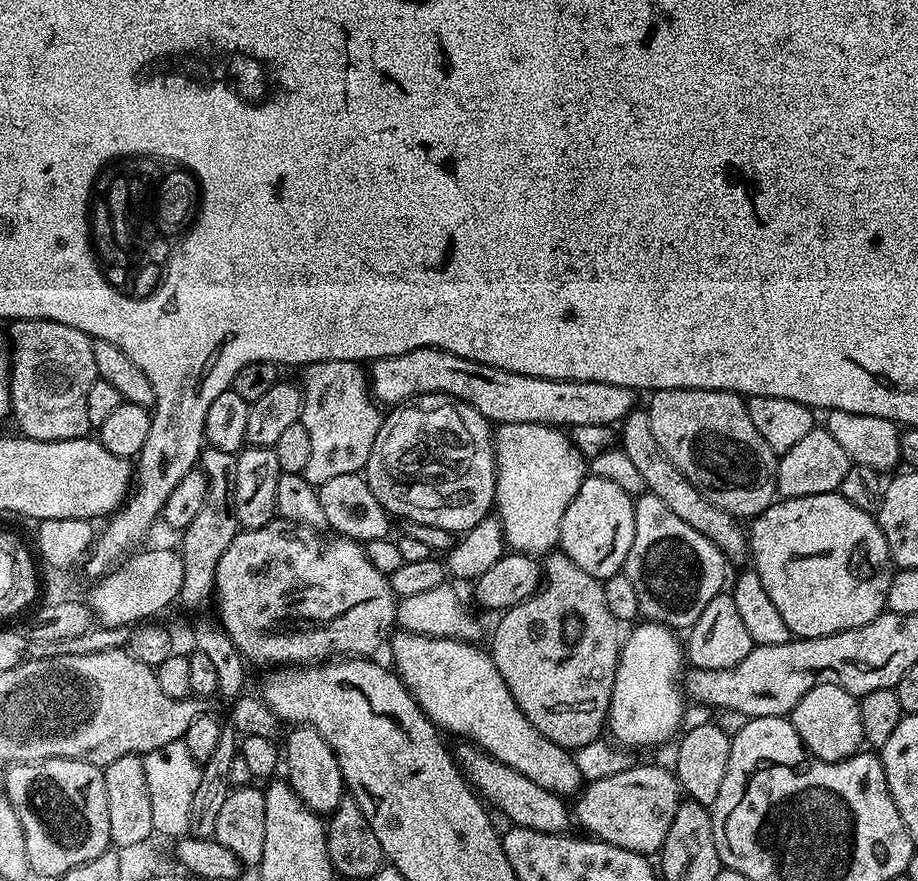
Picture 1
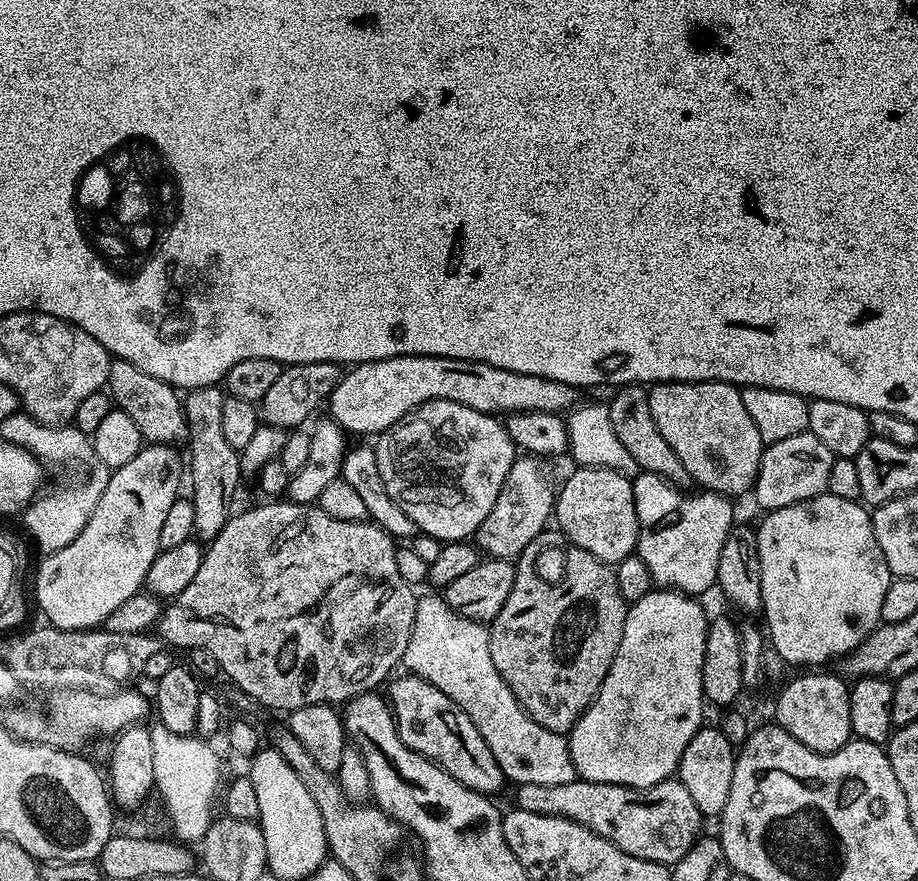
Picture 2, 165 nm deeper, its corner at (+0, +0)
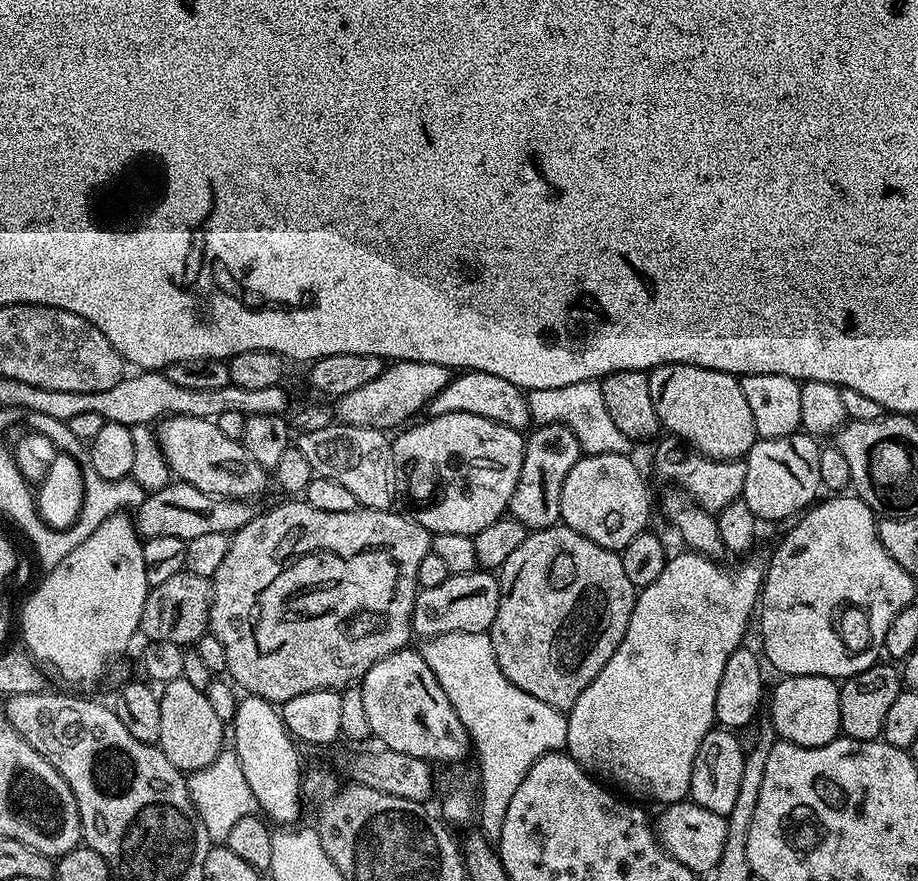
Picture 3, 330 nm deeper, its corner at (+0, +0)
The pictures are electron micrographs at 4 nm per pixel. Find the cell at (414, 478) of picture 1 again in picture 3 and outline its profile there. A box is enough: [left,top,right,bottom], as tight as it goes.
[392,412,525,537]

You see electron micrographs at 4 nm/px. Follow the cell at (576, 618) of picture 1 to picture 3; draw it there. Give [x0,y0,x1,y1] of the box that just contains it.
[490,522,638,708]

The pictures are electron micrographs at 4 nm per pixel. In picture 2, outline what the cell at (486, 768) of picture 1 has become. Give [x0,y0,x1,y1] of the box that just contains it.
[386,674,505,794]

